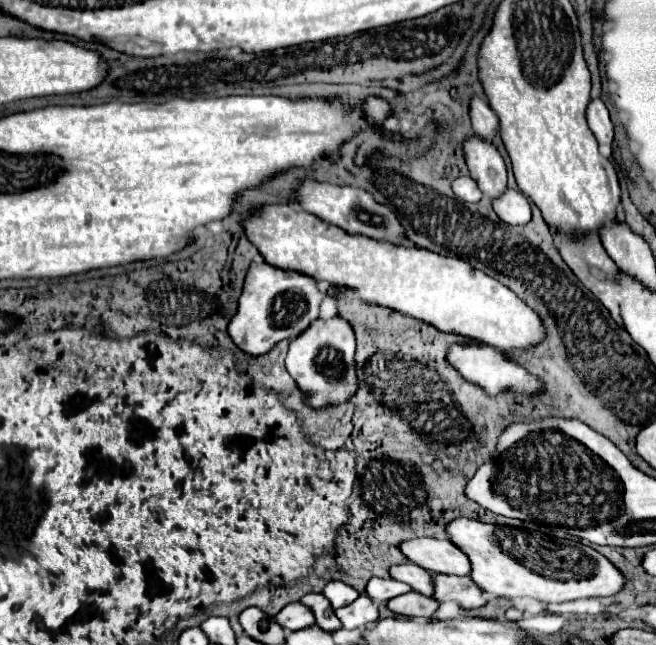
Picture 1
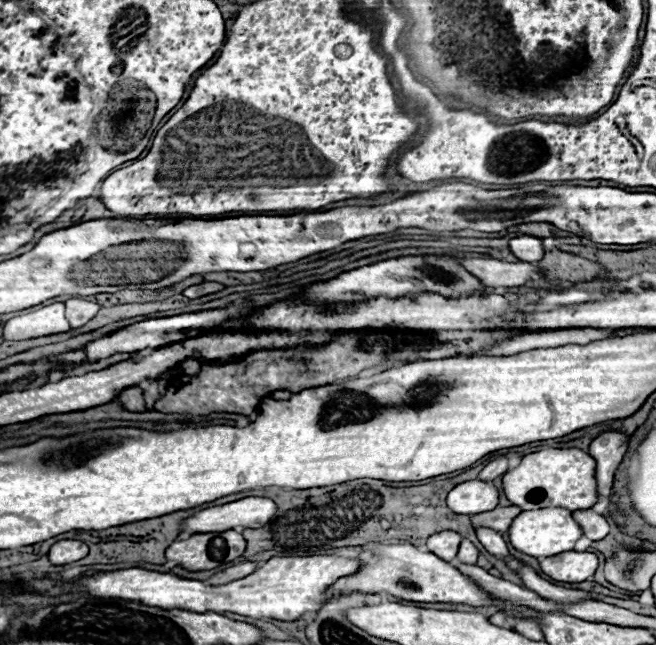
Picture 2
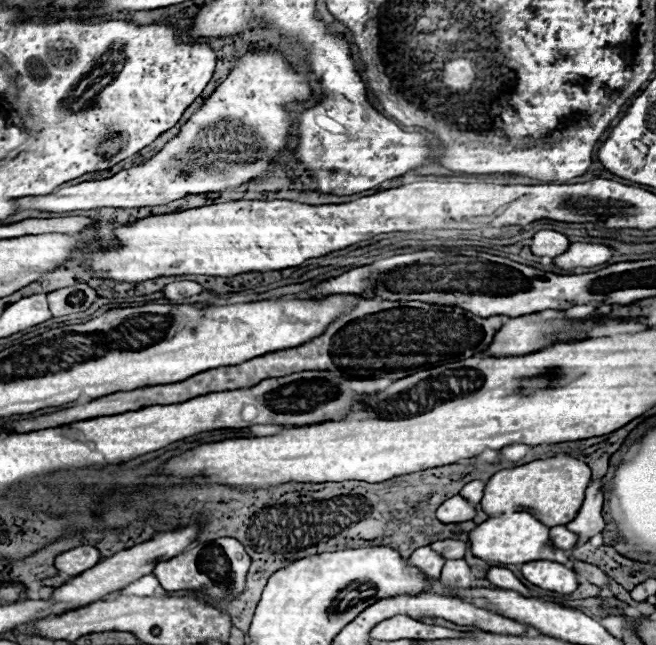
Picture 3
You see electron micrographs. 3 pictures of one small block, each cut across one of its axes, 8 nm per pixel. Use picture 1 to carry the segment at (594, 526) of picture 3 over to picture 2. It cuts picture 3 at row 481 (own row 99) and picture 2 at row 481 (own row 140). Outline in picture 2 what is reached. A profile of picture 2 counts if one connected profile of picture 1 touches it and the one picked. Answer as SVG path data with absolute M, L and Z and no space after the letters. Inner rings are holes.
M614 430L602 432L592 440L588 454L596 460L598 488L612 486L614 470L618 468L626 452L626 442L628 442L628 436L624 432L614 432Z

